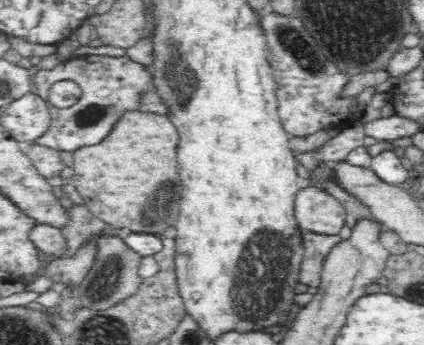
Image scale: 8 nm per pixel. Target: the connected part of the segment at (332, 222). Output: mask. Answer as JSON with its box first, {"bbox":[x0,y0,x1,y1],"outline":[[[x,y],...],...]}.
{"bbox":[294,187,347,236],"outline":[[[312,187],[299,189],[294,212],[302,232],[326,236],[338,235],[347,216],[338,200]]]}

